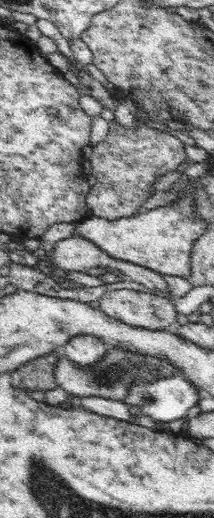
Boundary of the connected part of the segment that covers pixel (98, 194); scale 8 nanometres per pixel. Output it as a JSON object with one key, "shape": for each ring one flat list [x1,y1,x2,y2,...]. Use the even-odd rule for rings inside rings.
{"shape":[[116,121,110,123,111,129,105,142,99,147,91,147,86,153,94,182,83,193,90,213,104,220,116,220,120,216,136,216,140,208,150,198,154,182,165,173,172,172,186,162,185,145,172,134,160,132,143,123,137,131,128,131]]}

